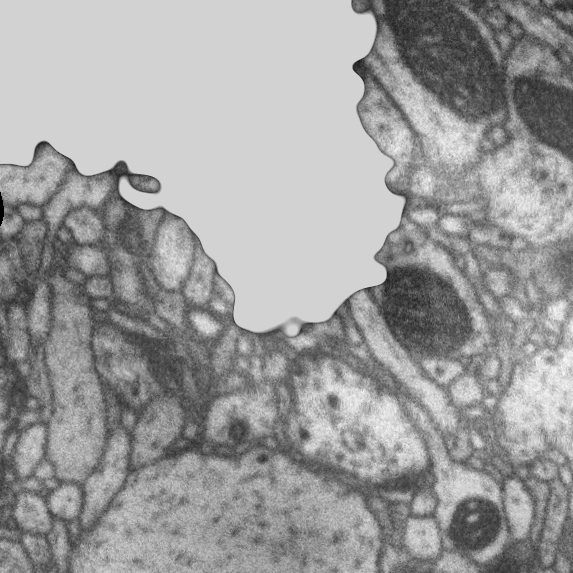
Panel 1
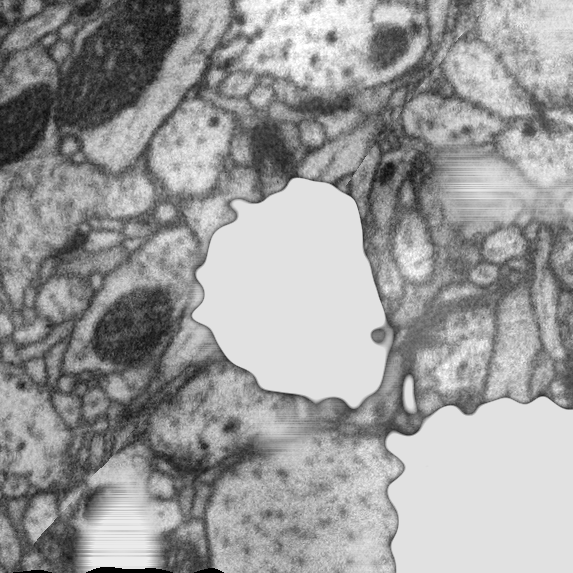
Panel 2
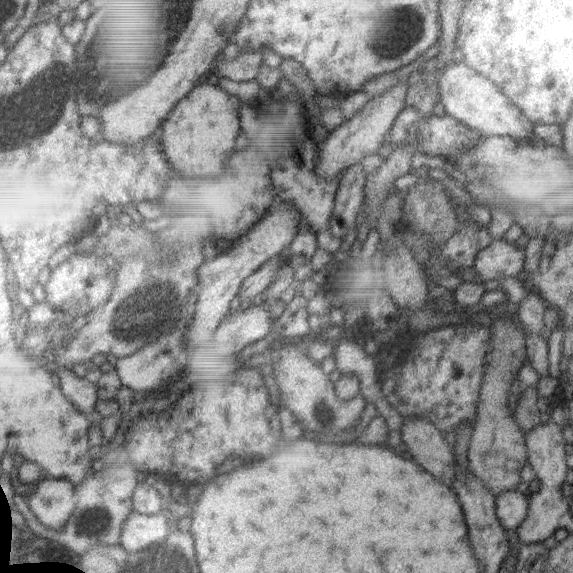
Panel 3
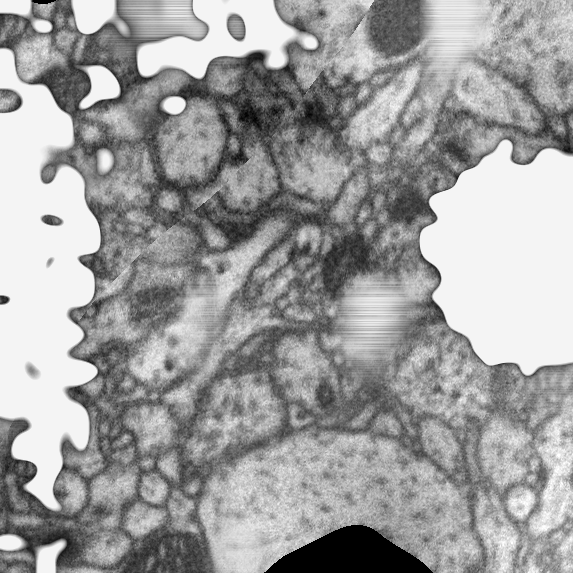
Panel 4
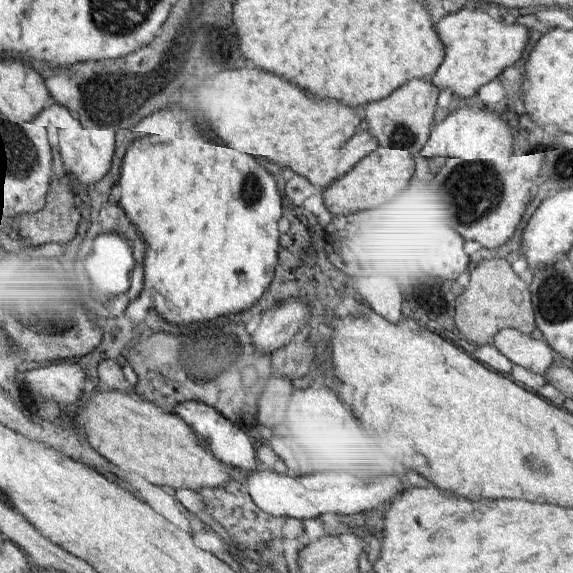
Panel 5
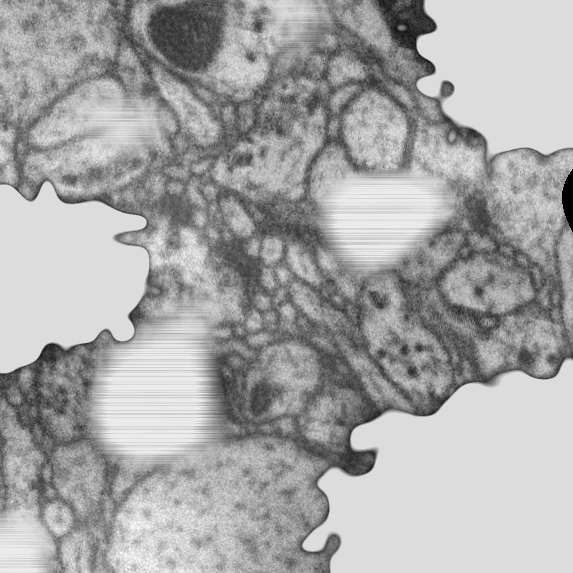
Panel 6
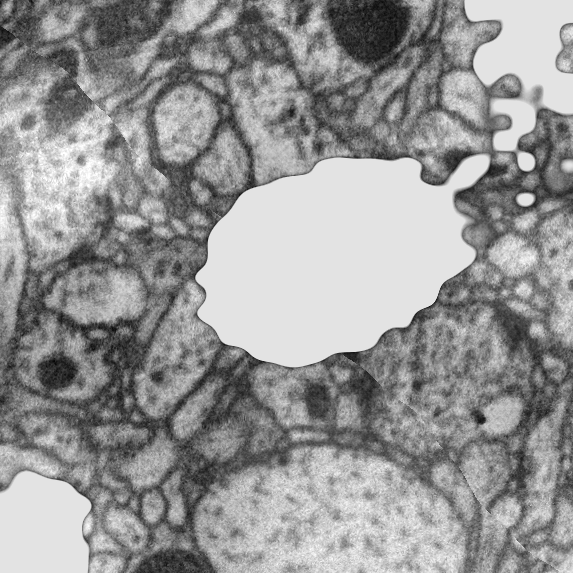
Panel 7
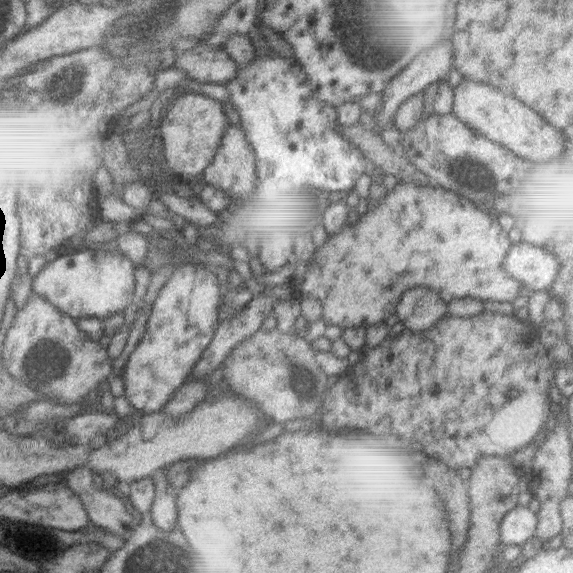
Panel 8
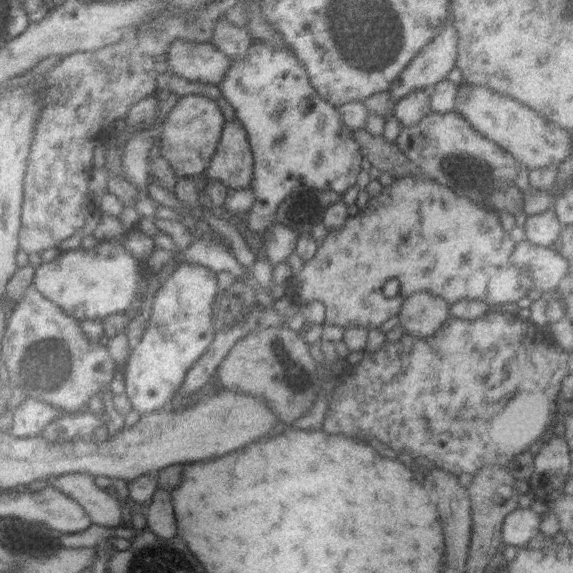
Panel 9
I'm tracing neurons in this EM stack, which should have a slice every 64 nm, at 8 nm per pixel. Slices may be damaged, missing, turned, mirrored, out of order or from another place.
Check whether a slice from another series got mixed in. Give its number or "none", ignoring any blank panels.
5

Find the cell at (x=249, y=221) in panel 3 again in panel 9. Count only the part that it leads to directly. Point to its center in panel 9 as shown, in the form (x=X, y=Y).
(x=234, y=166)

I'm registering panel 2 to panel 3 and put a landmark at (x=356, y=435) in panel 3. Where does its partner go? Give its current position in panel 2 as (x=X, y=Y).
(x=369, y=419)

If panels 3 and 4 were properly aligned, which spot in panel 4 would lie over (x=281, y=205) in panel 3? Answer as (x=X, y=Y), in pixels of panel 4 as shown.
(x=289, y=194)

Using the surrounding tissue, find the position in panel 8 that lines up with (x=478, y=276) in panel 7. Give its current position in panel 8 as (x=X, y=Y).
(x=488, y=286)

